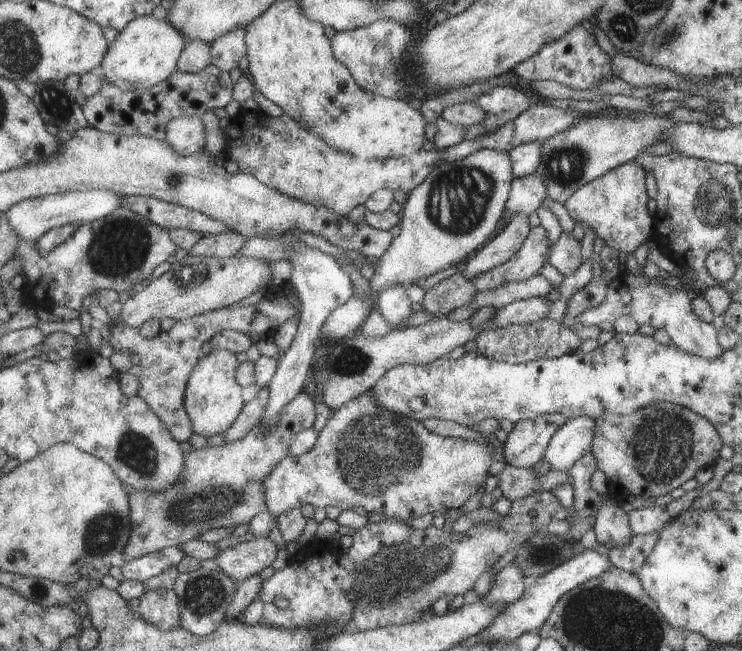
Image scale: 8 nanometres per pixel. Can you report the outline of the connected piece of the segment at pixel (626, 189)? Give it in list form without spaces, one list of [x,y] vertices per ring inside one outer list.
[[[634,160],[627,161],[578,188],[561,206],[576,224],[588,224],[594,234],[603,239],[605,245],[621,253],[631,253],[641,242],[645,242],[651,224],[654,224],[647,212],[643,171]]]

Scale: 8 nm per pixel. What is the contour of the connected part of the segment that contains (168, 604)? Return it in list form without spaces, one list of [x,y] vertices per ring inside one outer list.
[[[173,589],[145,590],[138,599],[137,615],[144,622],[163,631],[181,626],[178,598]]]

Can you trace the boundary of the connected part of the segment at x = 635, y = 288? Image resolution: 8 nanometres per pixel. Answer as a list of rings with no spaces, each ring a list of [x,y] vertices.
[[[624,270],[620,271],[606,286],[606,295],[603,302],[600,302],[597,306],[591,307],[590,309],[584,310],[578,314],[578,321],[585,326],[598,325],[601,322],[612,323],[619,316],[628,314],[638,324],[648,324],[654,329],[663,328],[671,338],[673,344],[683,352],[688,352],[704,359],[717,358],[724,350],[718,343],[716,337],[716,331],[711,323],[704,323],[702,320],[697,318],[697,315],[692,311],[690,305],[690,299],[687,297],[685,290],[677,290],[673,287],[666,287],[661,283],[658,283],[662,276],[658,279],[646,280],[641,275],[632,275],[626,273]]]

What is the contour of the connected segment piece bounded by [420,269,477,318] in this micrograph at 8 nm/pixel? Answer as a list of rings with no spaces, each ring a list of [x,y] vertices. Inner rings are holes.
[[[459,270],[448,278],[442,279],[426,290],[420,305],[422,311],[433,316],[446,317],[451,310],[469,304],[477,289]]]

